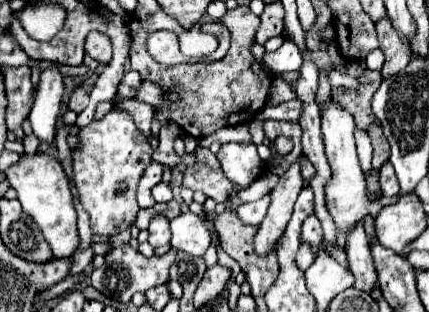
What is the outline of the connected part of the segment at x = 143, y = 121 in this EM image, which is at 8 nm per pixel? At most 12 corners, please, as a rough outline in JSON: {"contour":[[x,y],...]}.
{"contour":[[140,100],[124,102],[132,112],[136,126],[152,138],[152,148],[158,146],[158,138],[150,132],[154,116],[152,106]]}

